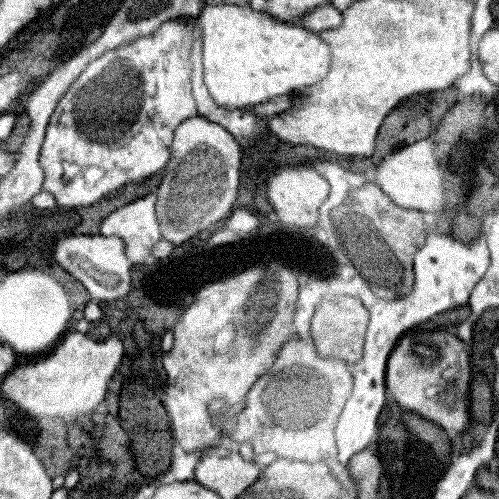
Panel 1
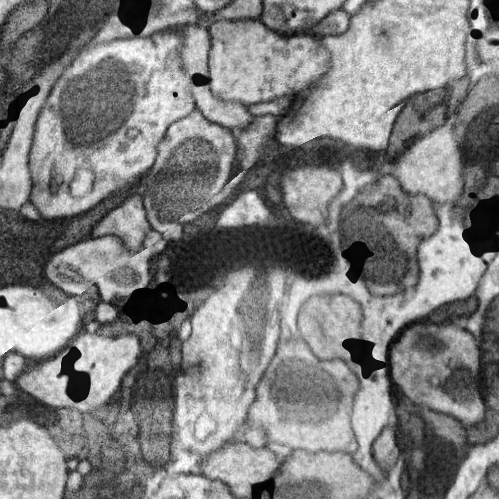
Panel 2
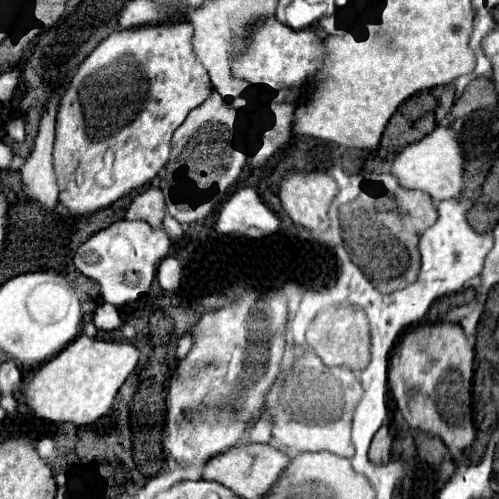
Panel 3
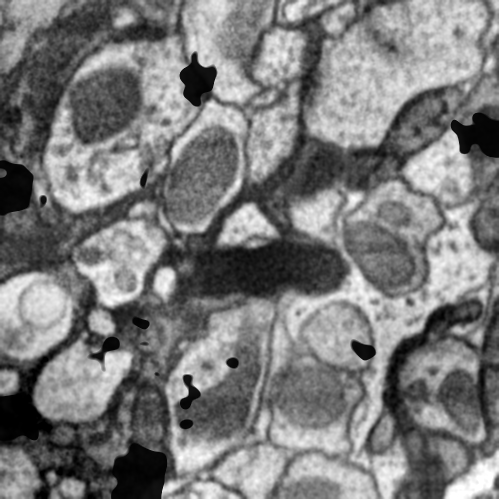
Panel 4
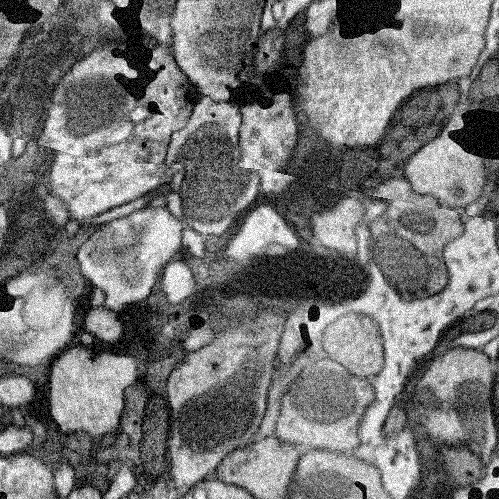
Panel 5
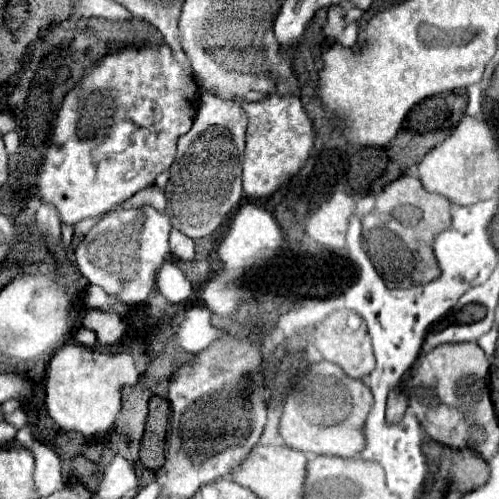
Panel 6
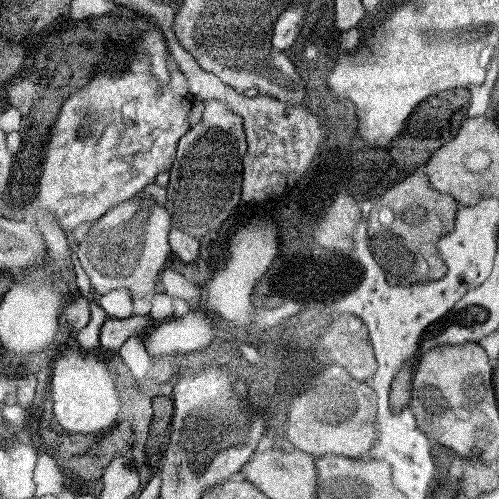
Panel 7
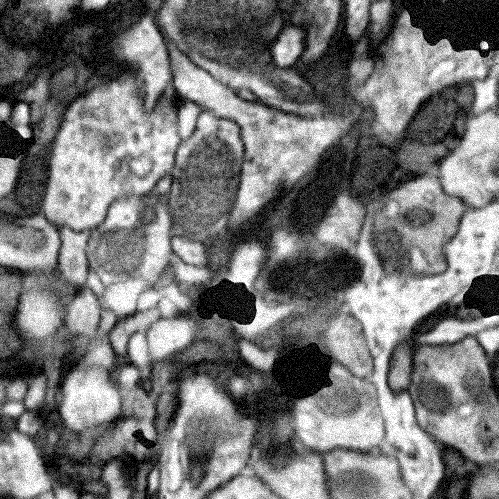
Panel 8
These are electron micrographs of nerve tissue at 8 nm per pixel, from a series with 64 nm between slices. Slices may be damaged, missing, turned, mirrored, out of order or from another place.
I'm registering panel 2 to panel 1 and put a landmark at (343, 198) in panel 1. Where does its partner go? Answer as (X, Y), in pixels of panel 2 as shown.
(349, 192)

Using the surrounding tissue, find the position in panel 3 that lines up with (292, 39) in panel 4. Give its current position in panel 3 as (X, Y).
(296, 41)

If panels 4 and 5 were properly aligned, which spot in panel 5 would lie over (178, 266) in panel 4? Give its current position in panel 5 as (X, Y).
(188, 264)

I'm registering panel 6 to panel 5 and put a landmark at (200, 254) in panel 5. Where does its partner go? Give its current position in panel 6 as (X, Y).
(188, 256)

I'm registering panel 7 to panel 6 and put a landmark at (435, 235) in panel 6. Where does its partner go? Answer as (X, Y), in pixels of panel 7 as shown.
(435, 235)

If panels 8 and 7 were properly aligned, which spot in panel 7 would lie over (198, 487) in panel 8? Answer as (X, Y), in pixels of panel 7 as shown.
(201, 488)

